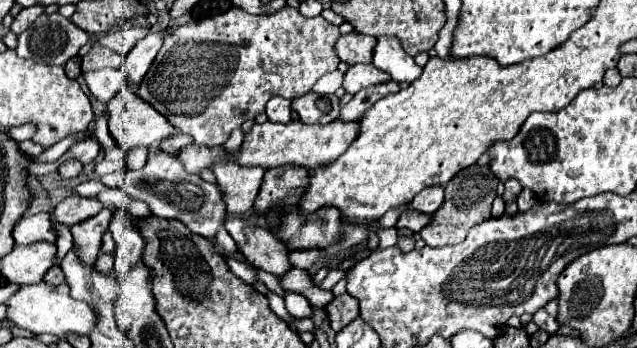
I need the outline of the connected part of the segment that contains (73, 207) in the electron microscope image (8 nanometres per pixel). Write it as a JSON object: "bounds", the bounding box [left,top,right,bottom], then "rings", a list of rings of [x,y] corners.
{"bounds":[52,195,104,227],"rings":[[[70,195],[64,201],[56,205],[52,211],[52,217],[56,223],[62,223],[66,227],[72,227],[84,219],[90,219],[96,211],[100,211],[104,205],[94,199],[94,197],[80,197],[80,195]]]}

